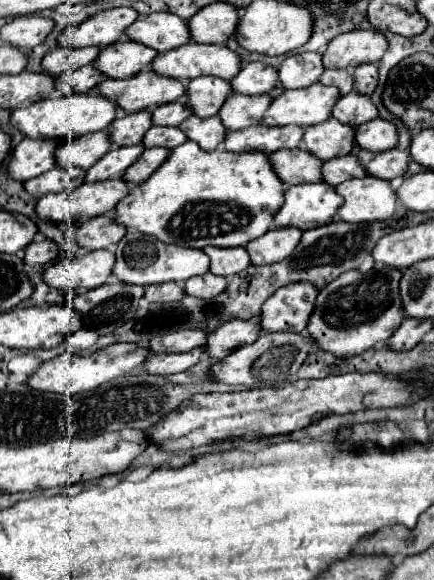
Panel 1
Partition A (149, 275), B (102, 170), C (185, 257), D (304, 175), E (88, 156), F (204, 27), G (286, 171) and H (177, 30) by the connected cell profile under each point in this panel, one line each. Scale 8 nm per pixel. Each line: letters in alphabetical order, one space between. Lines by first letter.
A C
B
D G
E
F
H

